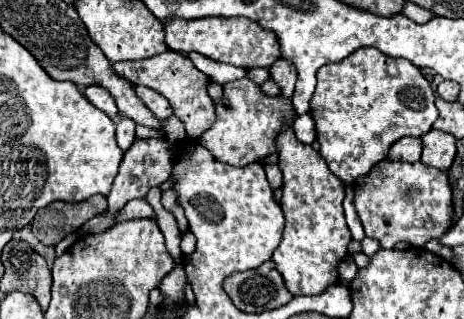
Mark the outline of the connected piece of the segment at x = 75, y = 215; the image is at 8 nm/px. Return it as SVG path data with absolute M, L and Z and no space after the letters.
M95 195L83 203L61 203L55 201L49 207L37 211L33 219L33 235L43 245L57 245L69 233L81 229L91 217L103 213L107 201L103 195Z

